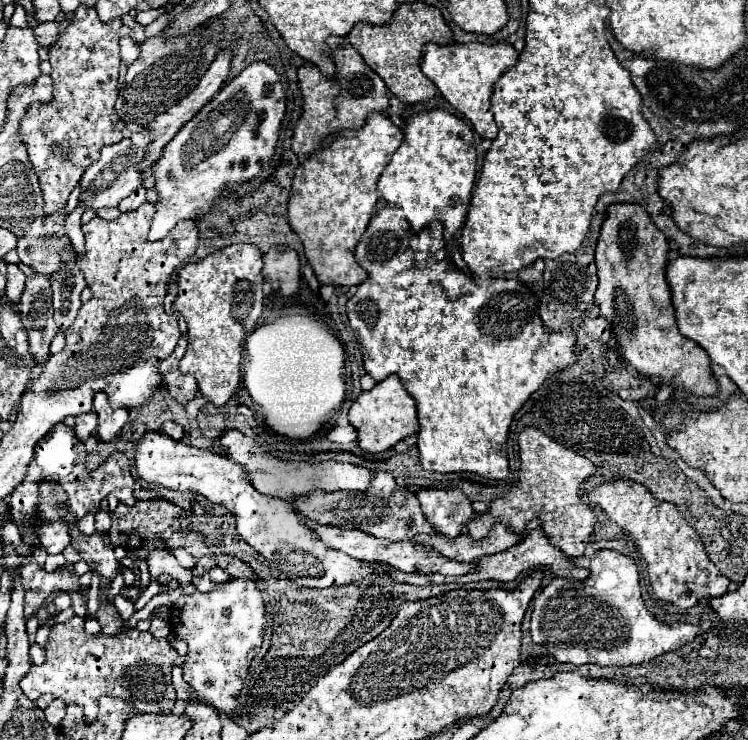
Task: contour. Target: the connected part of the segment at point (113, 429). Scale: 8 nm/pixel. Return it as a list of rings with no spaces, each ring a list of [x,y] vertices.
[[[103,392],[95,394],[95,412],[99,416],[99,438],[103,442],[111,442],[129,420],[129,412],[123,408],[113,410]]]

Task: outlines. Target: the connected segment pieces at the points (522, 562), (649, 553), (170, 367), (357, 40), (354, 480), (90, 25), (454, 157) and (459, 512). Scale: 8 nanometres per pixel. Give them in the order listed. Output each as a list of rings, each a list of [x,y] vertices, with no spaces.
[[[541,528],[533,530],[527,534],[525,540],[521,540],[519,544],[515,544],[513,548],[501,552],[501,554],[493,554],[493,556],[485,556],[481,558],[479,562],[479,568],[477,572],[473,574],[467,574],[465,576],[465,582],[477,582],[477,580],[499,580],[499,582],[511,582],[515,580],[519,574],[529,574],[533,570],[539,570],[541,572],[553,572],[555,576],[559,578],[569,578],[569,580],[585,580],[589,576],[589,570],[585,568],[577,568],[571,558],[567,558],[559,548],[551,546],[545,532]]]
[[[613,480],[589,492],[589,500],[597,502],[637,544],[647,560],[649,580],[659,600],[671,602],[679,608],[691,608],[703,598],[717,598],[727,592],[730,580],[709,560],[699,534],[679,514],[677,506],[653,498],[649,488],[633,480]]]
[[[183,336],[177,344],[177,348],[173,350],[173,354],[169,358],[165,358],[159,366],[159,372],[163,376],[163,386],[165,390],[171,394],[173,400],[177,400],[181,406],[187,406],[197,394],[197,382],[193,380],[193,376],[189,374],[181,374],[179,372],[179,360],[187,350],[187,338]]]
[[[411,2],[411,4],[399,4],[385,26],[373,26],[365,22],[355,24],[355,28],[347,34],[347,40],[363,56],[365,64],[383,78],[393,96],[397,96],[401,102],[413,104],[433,98],[437,90],[435,84],[419,68],[421,48],[427,42],[451,44],[453,32],[447,26],[439,8],[427,6],[423,2]]]
[[[225,430],[221,434],[221,446],[225,448],[225,454],[233,462],[241,464],[247,470],[247,480],[253,484],[255,490],[259,490],[261,494],[269,494],[269,496],[277,496],[277,498],[285,498],[285,500],[293,500],[293,496],[303,496],[315,488],[319,488],[323,492],[337,492],[337,490],[365,492],[365,488],[369,486],[369,482],[373,478],[369,468],[355,466],[355,464],[343,464],[343,462],[333,462],[333,460],[319,462],[319,464],[277,460],[271,454],[259,452],[259,446],[253,440],[247,440],[247,436],[237,430]]]
[[[81,4],[75,10],[73,22],[69,28],[57,38],[57,42],[49,48],[49,64],[53,66],[51,78],[53,78],[53,100],[45,102],[37,108],[29,108],[25,116],[19,122],[19,138],[27,148],[29,160],[33,164],[33,170],[39,178],[39,186],[43,192],[43,214],[51,216],[51,212],[57,212],[67,206],[69,194],[73,188],[79,184],[81,174],[89,164],[97,162],[99,150],[109,144],[117,144],[123,140],[121,132],[115,132],[111,116],[115,112],[115,100],[117,100],[117,78],[119,78],[119,34],[117,30],[121,28],[121,20],[117,18],[115,24],[103,24],[97,18],[97,12],[85,4]]]
[[[433,108],[413,114],[405,124],[403,134],[403,144],[379,176],[379,194],[389,204],[401,206],[413,228],[423,228],[423,224],[439,220],[445,226],[445,238],[451,240],[465,220],[477,172],[473,130],[455,114]]]
[[[421,490],[415,496],[429,524],[449,538],[459,536],[461,526],[473,518],[471,502],[461,490]]]

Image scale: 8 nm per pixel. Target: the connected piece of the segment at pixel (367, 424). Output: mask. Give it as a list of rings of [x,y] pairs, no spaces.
[[[395,374],[385,378],[383,382],[379,382],[373,390],[363,392],[353,402],[353,406],[349,410],[349,422],[355,426],[355,430],[359,434],[359,440],[357,440],[359,446],[369,454],[385,452],[385,450],[393,448],[399,440],[403,440],[407,436],[413,436],[419,430],[415,402],[403,390],[403,384]]]

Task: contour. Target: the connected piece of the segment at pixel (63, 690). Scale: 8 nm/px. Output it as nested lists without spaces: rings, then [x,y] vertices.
[[[73,616],[65,624],[53,624],[49,642],[45,646],[45,662],[41,666],[29,668],[21,678],[21,690],[29,700],[37,700],[43,694],[53,694],[65,704],[79,704],[85,710],[85,720],[93,722],[97,718],[97,704],[101,696],[117,696],[133,704],[135,714],[169,714],[175,704],[175,690],[171,684],[171,668],[177,660],[177,650],[169,646],[165,638],[155,638],[149,632],[137,632],[135,628],[117,636],[95,636],[83,630],[83,618]]]

